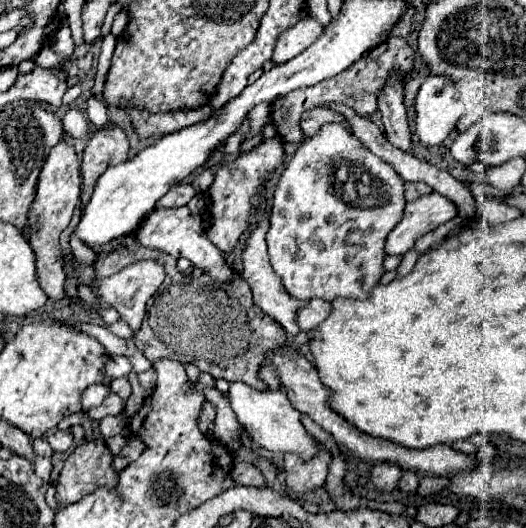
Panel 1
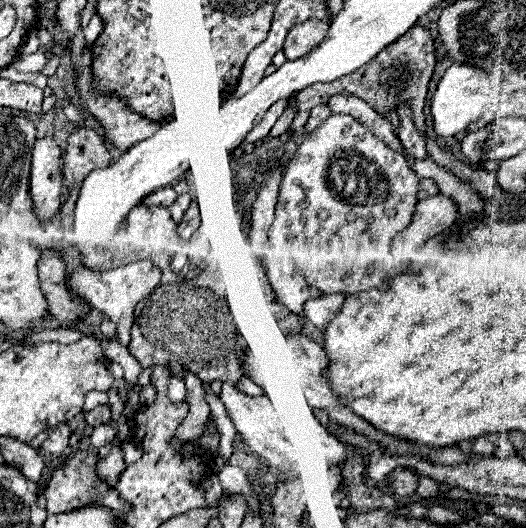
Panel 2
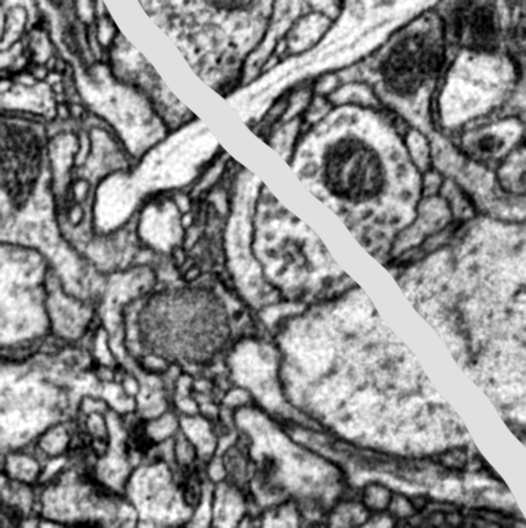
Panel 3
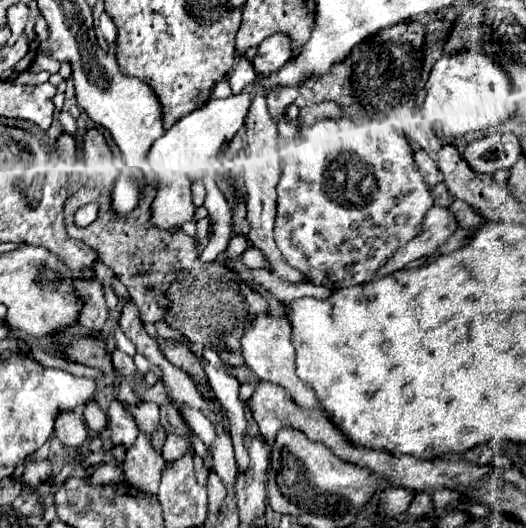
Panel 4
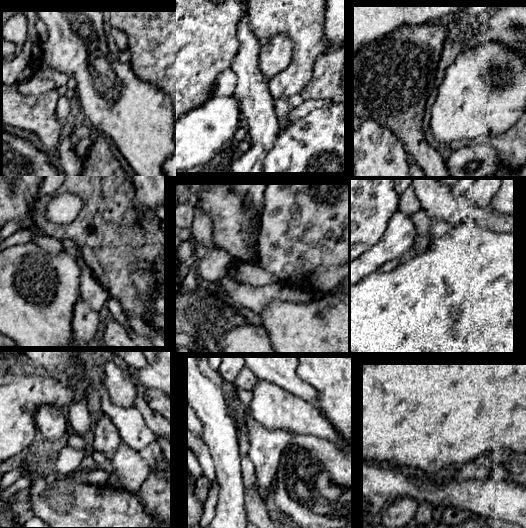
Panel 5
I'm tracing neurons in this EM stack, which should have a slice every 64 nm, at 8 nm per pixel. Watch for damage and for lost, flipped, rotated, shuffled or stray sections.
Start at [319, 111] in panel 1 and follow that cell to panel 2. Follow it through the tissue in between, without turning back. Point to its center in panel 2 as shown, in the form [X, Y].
[318, 115]

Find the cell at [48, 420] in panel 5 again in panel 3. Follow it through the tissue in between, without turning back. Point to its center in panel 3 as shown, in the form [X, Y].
[54, 443]

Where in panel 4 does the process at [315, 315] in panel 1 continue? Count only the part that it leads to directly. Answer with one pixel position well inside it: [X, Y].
[283, 290]

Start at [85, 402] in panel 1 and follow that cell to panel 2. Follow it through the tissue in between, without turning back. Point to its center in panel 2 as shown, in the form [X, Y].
[94, 399]

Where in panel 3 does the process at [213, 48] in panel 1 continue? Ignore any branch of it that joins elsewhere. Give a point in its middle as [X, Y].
[200, 18]

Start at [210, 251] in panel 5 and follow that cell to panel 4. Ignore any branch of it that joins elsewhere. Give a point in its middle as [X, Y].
[236, 247]

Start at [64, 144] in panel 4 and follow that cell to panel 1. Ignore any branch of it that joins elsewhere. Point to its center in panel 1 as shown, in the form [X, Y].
[58, 191]

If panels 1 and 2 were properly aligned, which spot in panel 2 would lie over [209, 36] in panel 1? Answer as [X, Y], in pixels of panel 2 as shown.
[226, 30]

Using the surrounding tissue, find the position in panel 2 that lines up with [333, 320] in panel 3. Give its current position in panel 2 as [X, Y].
[367, 307]

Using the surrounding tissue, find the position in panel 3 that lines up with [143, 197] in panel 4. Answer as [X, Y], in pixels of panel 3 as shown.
[132, 204]

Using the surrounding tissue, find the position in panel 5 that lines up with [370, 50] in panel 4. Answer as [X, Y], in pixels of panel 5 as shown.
[383, 57]

